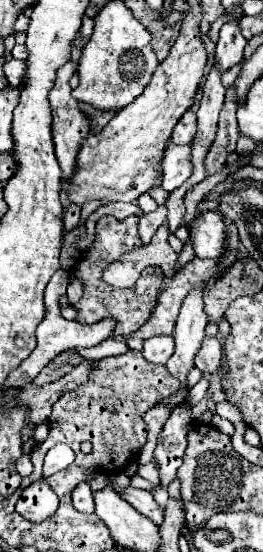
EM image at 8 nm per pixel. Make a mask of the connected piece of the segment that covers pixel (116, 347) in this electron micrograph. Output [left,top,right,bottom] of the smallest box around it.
[77,338,131,360]

